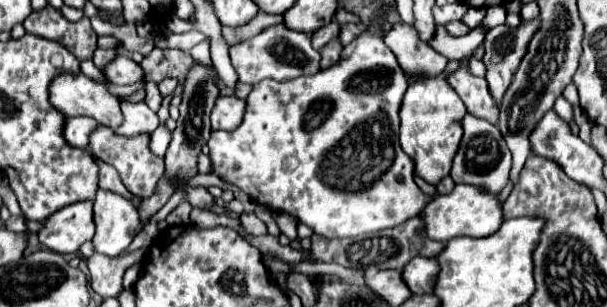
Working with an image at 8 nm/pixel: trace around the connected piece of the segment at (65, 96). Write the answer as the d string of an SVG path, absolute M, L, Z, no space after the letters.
M82 73L74 77L60 75L54 79L50 85L50 101L66 117L86 115L112 129L124 123L120 101Z

